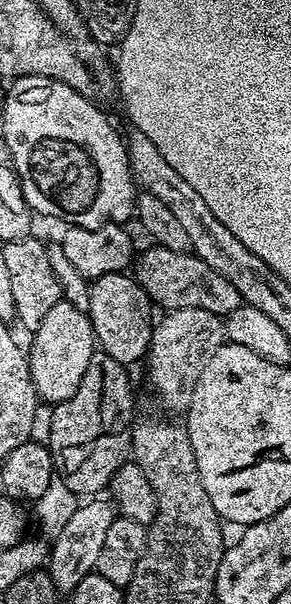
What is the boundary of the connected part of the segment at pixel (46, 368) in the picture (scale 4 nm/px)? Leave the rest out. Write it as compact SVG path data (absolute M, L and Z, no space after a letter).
M61 300L45 314L45 319L41 319L41 327L33 330L32 337L35 338L26 354L36 394L47 403L68 401L73 391L77 391L81 375L85 375L85 367L89 367L89 359L97 351L90 316L77 311L73 303Z

